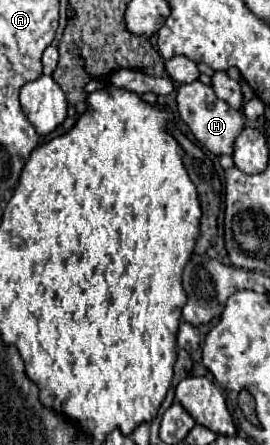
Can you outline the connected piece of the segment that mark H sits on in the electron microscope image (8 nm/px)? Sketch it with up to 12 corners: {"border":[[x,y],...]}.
{"border":[[200,81],[178,89],[178,113],[214,155],[230,155],[244,117]]}

